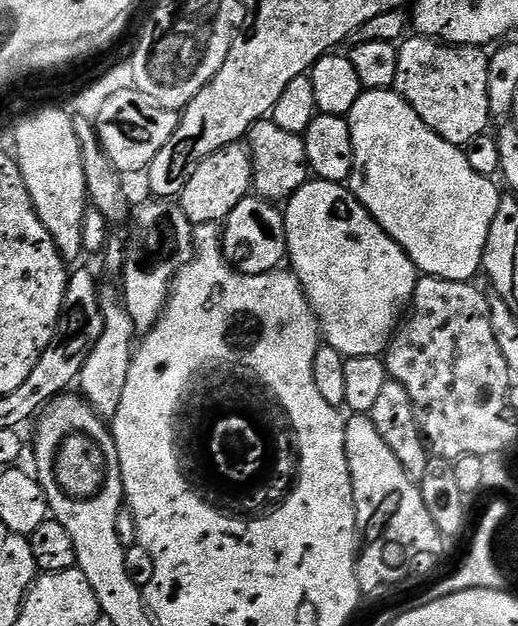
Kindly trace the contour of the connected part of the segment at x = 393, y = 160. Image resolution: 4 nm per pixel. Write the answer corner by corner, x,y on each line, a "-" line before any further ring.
393,89
385,91
363,90
356,105
352,105
348,122
352,133
352,149
354,150
354,172
350,175
348,186
354,192
354,196
366,207
366,212
405,249
406,256
414,262
415,267
423,276
447,279
448,282
470,283
474,279
473,275
482,271
482,254
488,241
488,229
492,229
492,217
496,217
496,209
502,200
500,190
498,191
499,184
489,175
476,173
476,169
472,169
472,165
468,165
465,150
444,141
444,137
437,135
423,121
420,113
416,113
416,109
412,109
412,105
408,105
408,101

